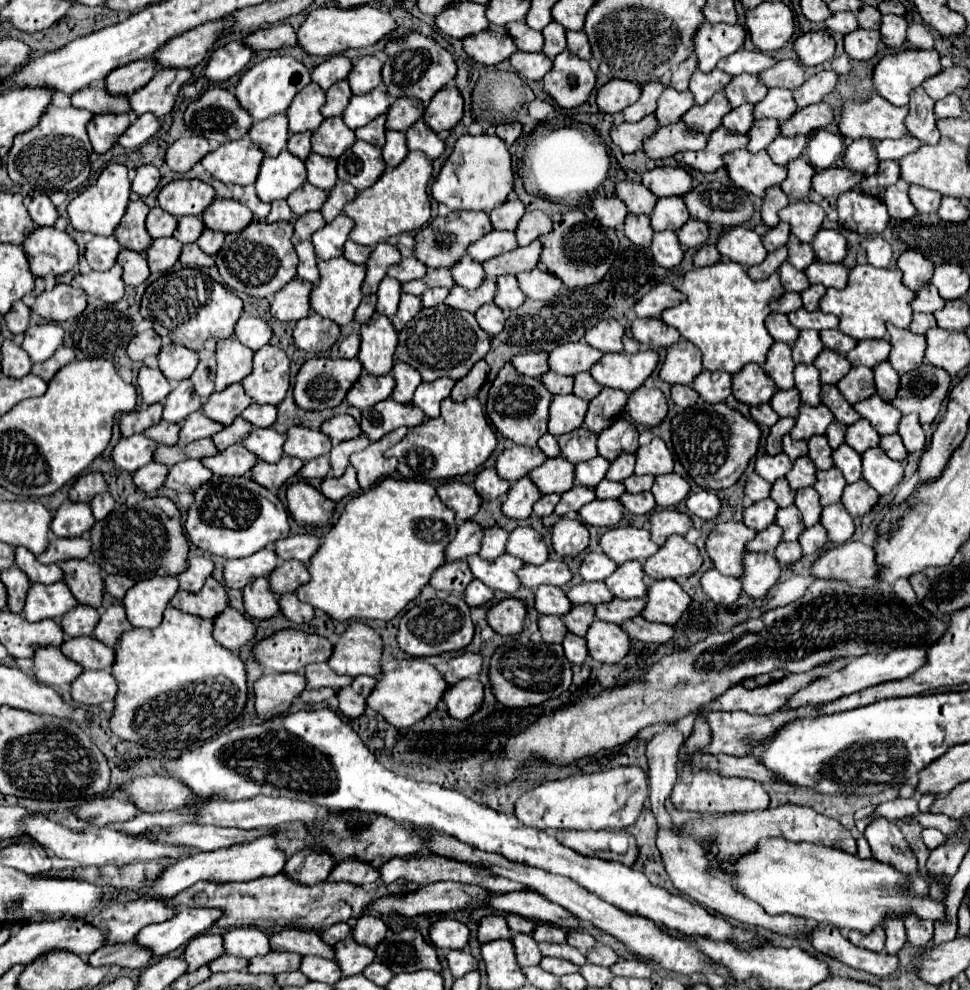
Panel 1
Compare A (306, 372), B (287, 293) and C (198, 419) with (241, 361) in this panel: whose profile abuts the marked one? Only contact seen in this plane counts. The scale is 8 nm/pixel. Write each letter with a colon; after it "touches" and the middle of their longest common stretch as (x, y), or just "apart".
A: apart
B: apart
C: apart

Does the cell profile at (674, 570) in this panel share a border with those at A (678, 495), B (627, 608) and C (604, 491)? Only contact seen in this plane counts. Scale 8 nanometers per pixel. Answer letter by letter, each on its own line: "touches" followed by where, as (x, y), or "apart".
A: apart
B: apart
C: apart

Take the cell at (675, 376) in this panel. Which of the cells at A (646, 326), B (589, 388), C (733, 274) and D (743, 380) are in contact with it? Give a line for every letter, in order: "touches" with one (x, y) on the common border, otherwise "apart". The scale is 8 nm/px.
A: touches (673, 344)
B: apart
C: touches (698, 349)
D: apart

